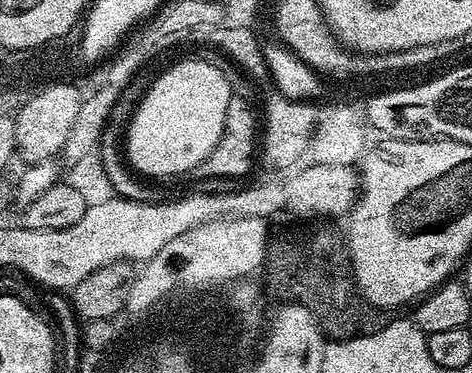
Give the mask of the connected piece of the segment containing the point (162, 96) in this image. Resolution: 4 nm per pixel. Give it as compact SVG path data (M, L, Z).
M179 62L148 85L142 102L127 127L125 153L140 175L151 180L171 180L174 174L194 171L221 140L225 108L233 90L211 62Z

